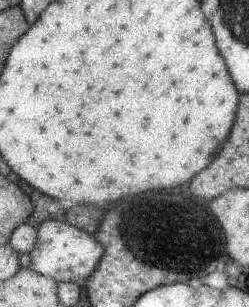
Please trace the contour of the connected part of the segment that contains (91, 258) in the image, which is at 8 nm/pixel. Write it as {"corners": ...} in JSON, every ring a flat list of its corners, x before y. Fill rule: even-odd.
{"corners":[[46,220,38,228,36,247,29,253,31,258,29,268,54,278,59,283,77,280,77,278,85,281,96,271,105,250,105,246,85,229,74,227,67,220]]}

